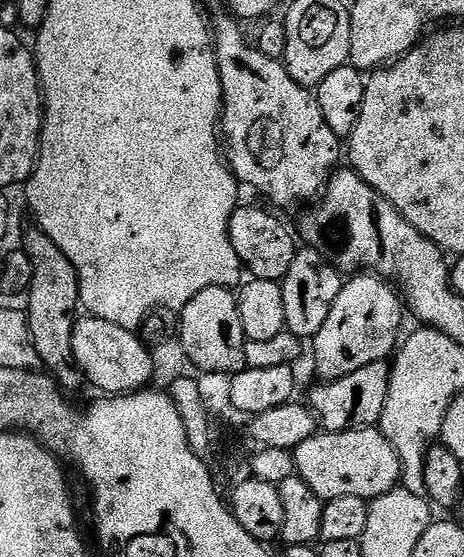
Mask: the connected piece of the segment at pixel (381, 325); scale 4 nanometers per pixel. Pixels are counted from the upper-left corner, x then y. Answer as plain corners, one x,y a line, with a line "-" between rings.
372,272
350,277
342,285
339,296
335,296
323,328
311,339
316,377
322,383
333,382
336,378
351,376
351,372
359,372
359,368
367,368
367,364
386,361
398,349
397,333
401,330
401,317
406,314
394,283

